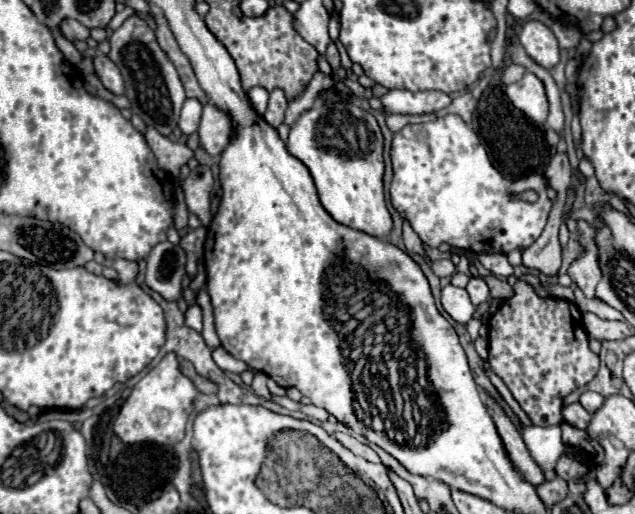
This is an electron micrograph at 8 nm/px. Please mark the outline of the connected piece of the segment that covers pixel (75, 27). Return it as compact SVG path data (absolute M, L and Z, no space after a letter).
M62 20L60 30L68 40L86 40L90 36L90 30L82 26L78 20Z

